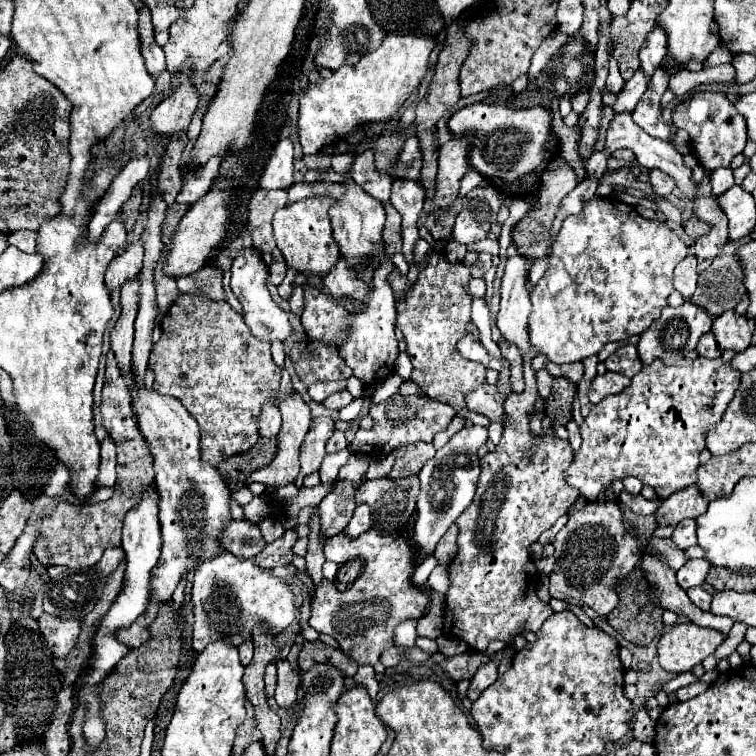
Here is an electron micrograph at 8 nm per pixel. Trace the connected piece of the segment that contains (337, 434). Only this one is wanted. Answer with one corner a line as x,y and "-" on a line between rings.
334,431
334,435
328,439
328,445
326,445
326,451
332,453
332,451
340,451
344,449
348,443
346,443
346,437
342,431

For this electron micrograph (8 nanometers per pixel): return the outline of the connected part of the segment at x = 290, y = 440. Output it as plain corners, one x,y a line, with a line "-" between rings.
292,391
288,397
284,397
284,399
280,401
280,407
278,407
278,409
280,409
280,413
282,413
282,429
280,429
280,433
278,433
278,453
276,453
276,459
274,459
270,465
266,465
266,467
254,471
254,473
248,477
248,483
258,481
258,483
264,483
264,485
268,485
268,487
274,487
274,485
276,485
276,487
282,487
282,485
292,483
292,481
296,479
296,475
300,473
298,453
300,453
300,445
304,443
306,433
310,431
310,423
312,423
310,407
304,403
304,399
302,399
296,391

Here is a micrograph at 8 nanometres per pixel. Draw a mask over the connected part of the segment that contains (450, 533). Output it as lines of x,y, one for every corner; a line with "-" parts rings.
452,525
452,527
446,531
446,535
440,539
440,543
438,543
436,551
434,551
434,557
438,559
438,563
448,565
448,563
454,559
454,553
458,551
458,549
456,549
456,535
458,535
458,527

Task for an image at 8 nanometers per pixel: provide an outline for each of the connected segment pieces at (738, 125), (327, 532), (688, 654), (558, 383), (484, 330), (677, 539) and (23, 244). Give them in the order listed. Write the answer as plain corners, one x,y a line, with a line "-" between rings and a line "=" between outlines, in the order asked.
710,91
694,93
690,99
676,105
672,113
672,121
676,127
688,131
692,151
696,151
696,157
698,161
702,161
702,167
712,171
718,167
730,167
732,157
742,153
748,139
744,117
722,93
710,93
=
338,481
336,489
322,499
320,509
320,535
332,537
334,533
342,533
354,513
354,491
356,487
348,481
=
694,623
674,625
658,641
660,667
676,675
690,671
694,665
712,655
722,639
722,633
708,627
698,627
=
564,377
554,379
552,395
544,401
544,413
550,417
552,425
566,425
572,421
572,401
576,395
576,385
=
480,297
480,299
472,301
472,321
480,329
480,341
482,341
487,352
502,359
500,348
491,337
490,310
488,303
486,303
486,297
=
684,519
676,525
676,531
672,535
672,541
678,549
688,549
696,545
696,521
694,519
=
20,230
8,235
8,243
18,247
26,253
35,253
37,245
37,233
30,230

